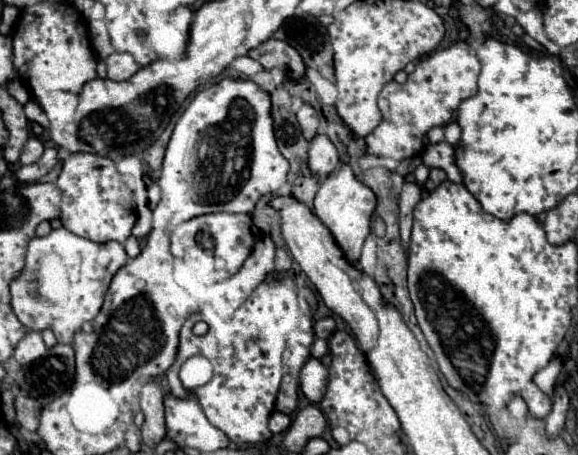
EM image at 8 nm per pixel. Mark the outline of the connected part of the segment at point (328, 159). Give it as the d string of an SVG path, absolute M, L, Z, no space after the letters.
M318 134L316 138L310 140L308 170L312 176L316 176L318 180L324 180L336 170L338 164L340 164L338 152L336 152L334 144L324 134Z

